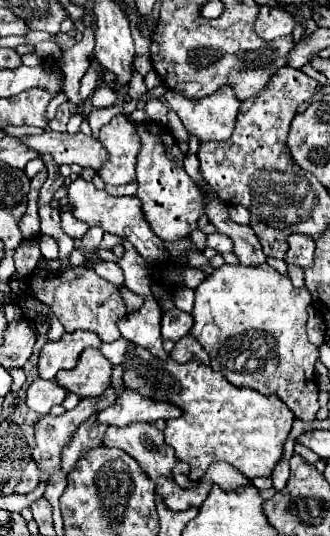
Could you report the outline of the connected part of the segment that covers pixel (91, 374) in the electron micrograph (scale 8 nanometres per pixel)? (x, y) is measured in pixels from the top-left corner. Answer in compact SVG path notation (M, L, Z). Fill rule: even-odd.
M85 348L79 356L79 364L69 372L61 372L57 382L81 398L99 396L111 386L111 368L113 364L99 348Z

